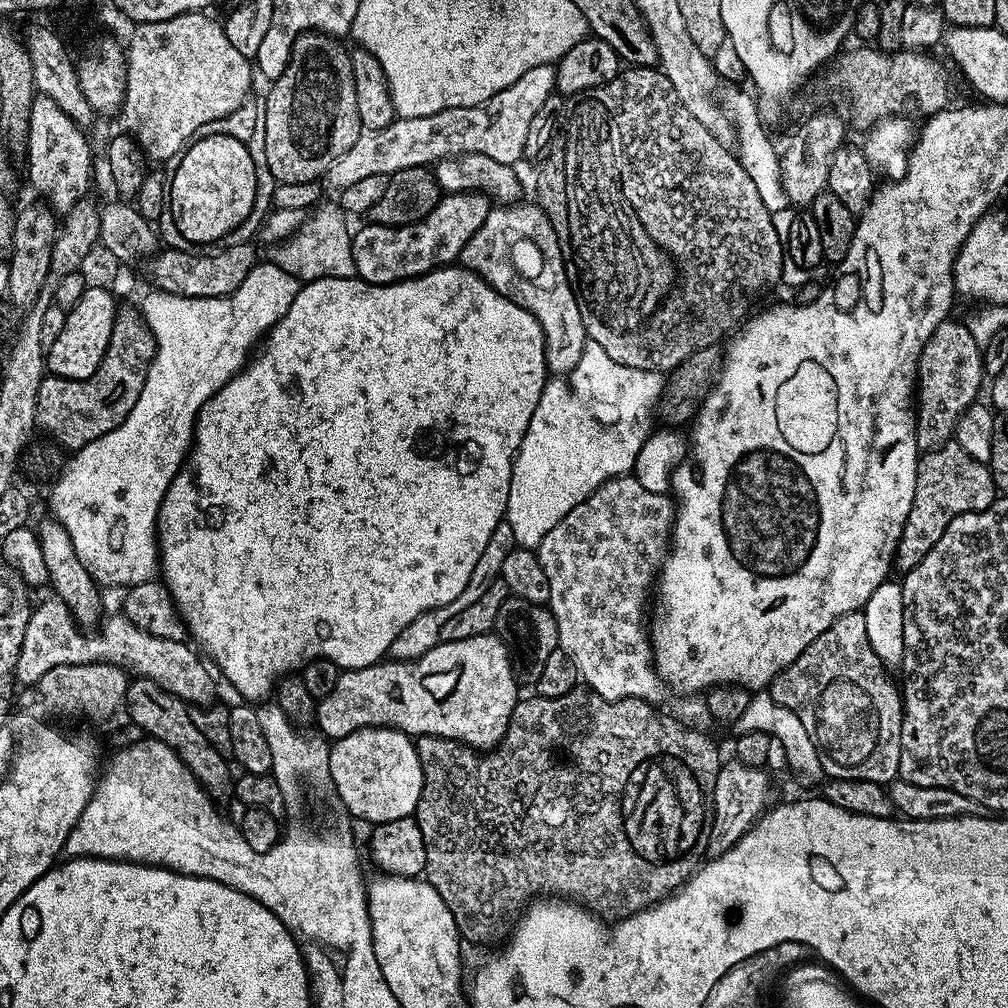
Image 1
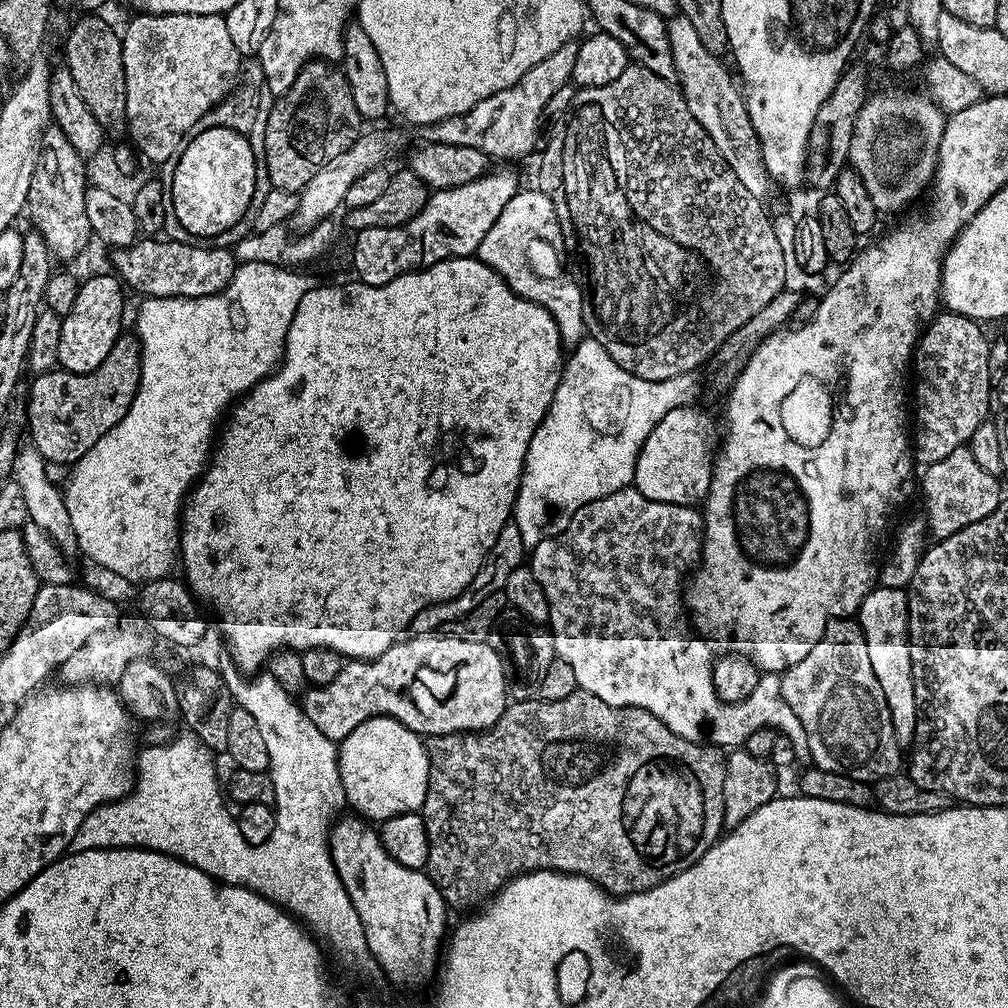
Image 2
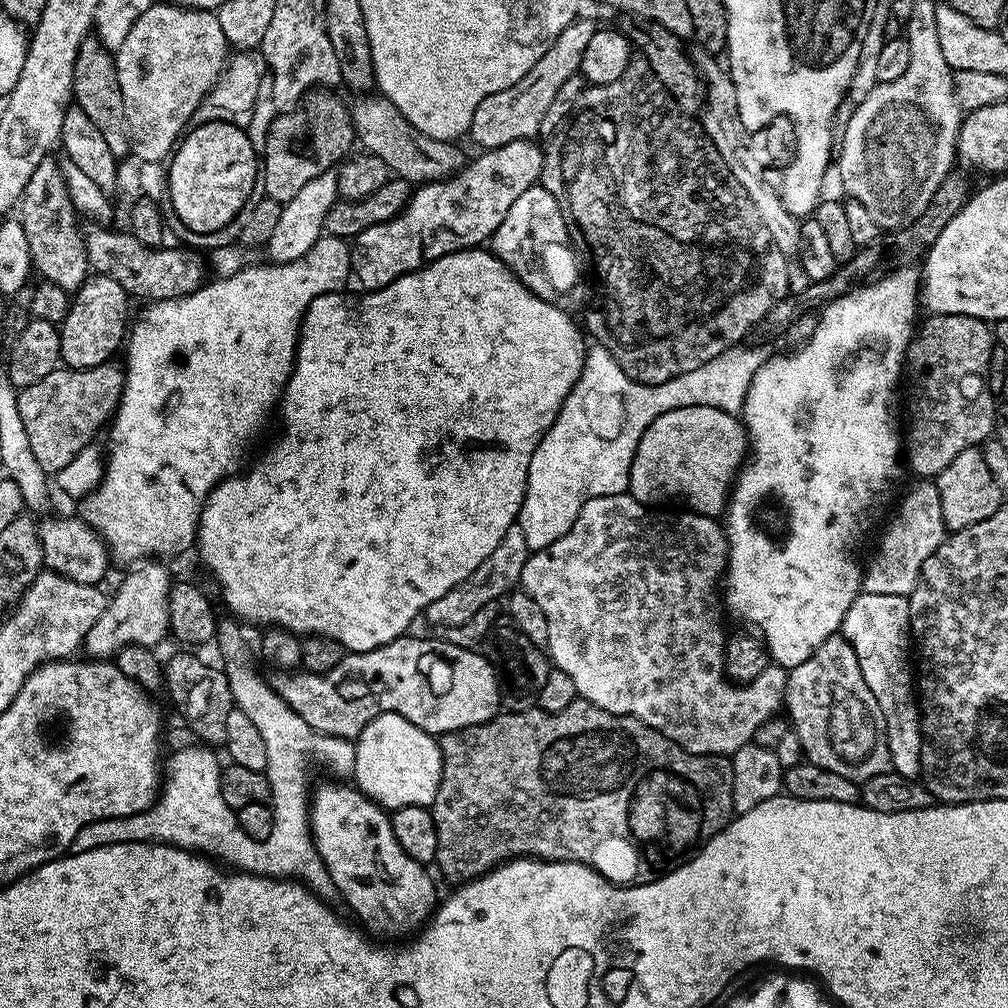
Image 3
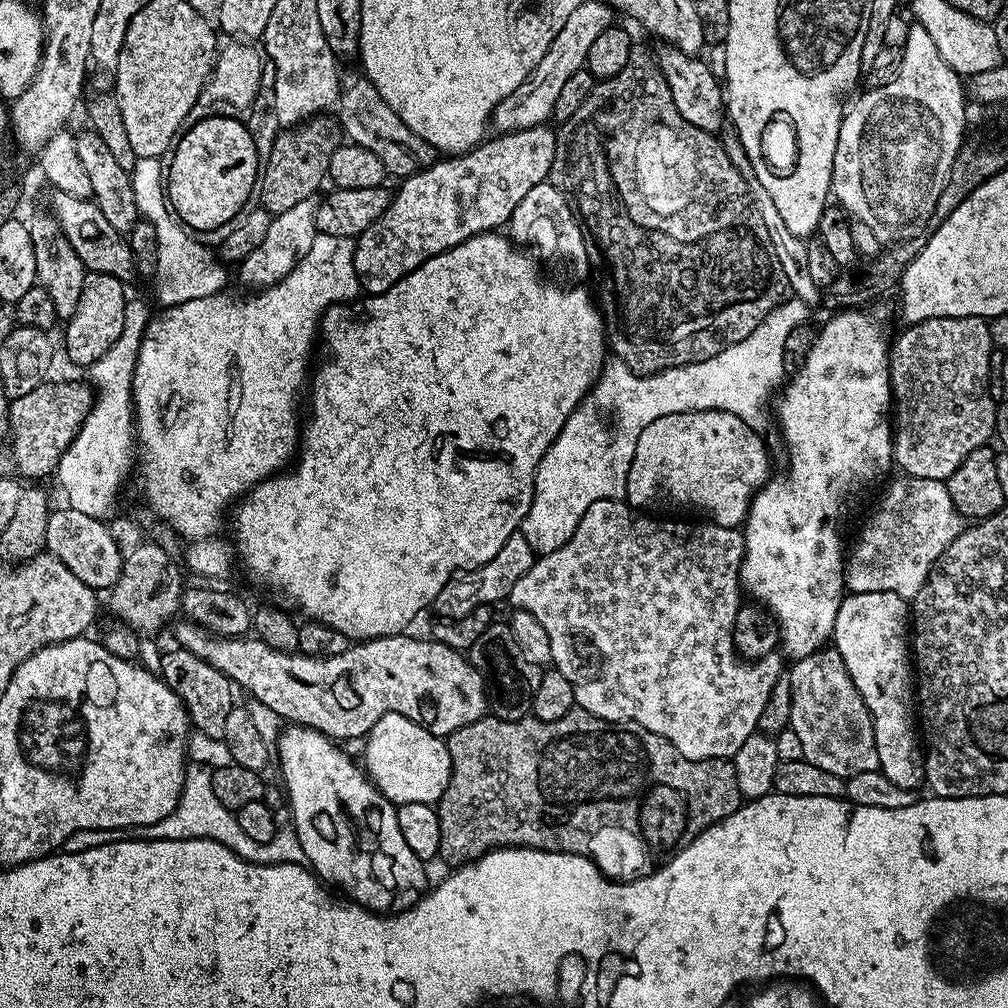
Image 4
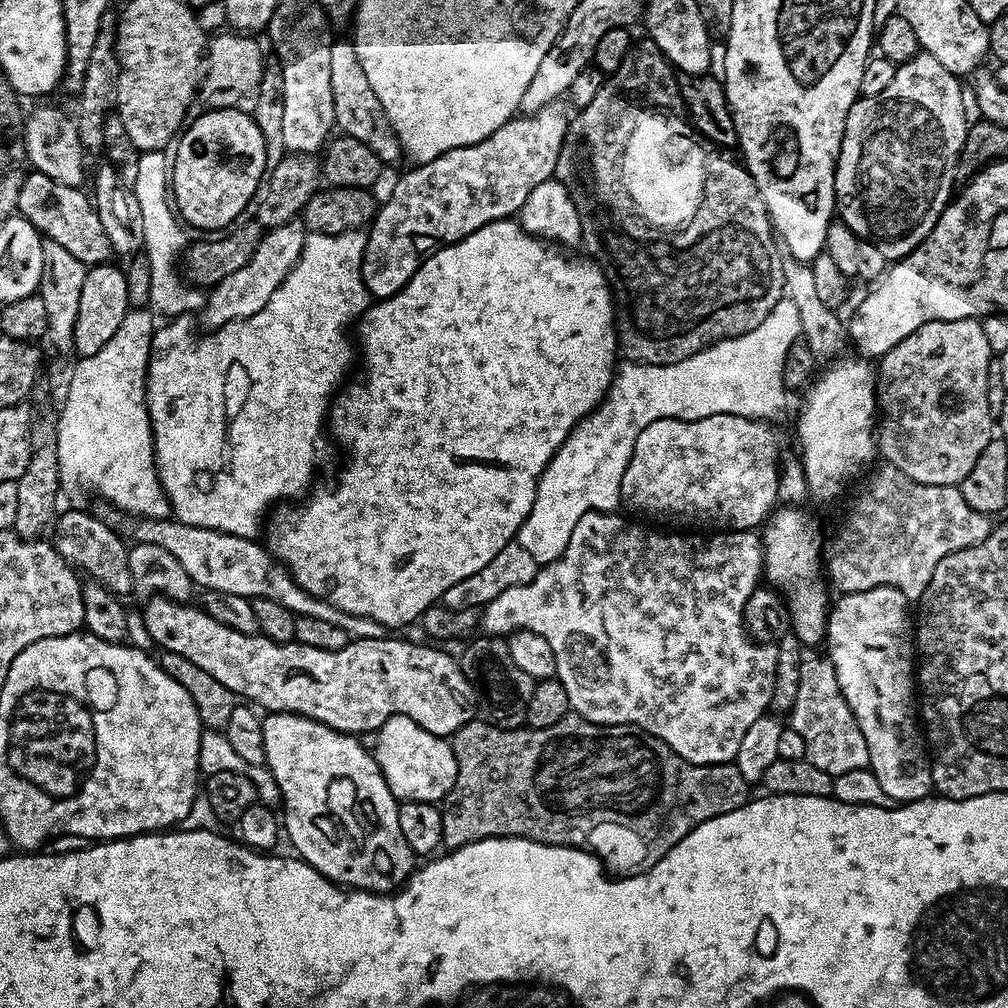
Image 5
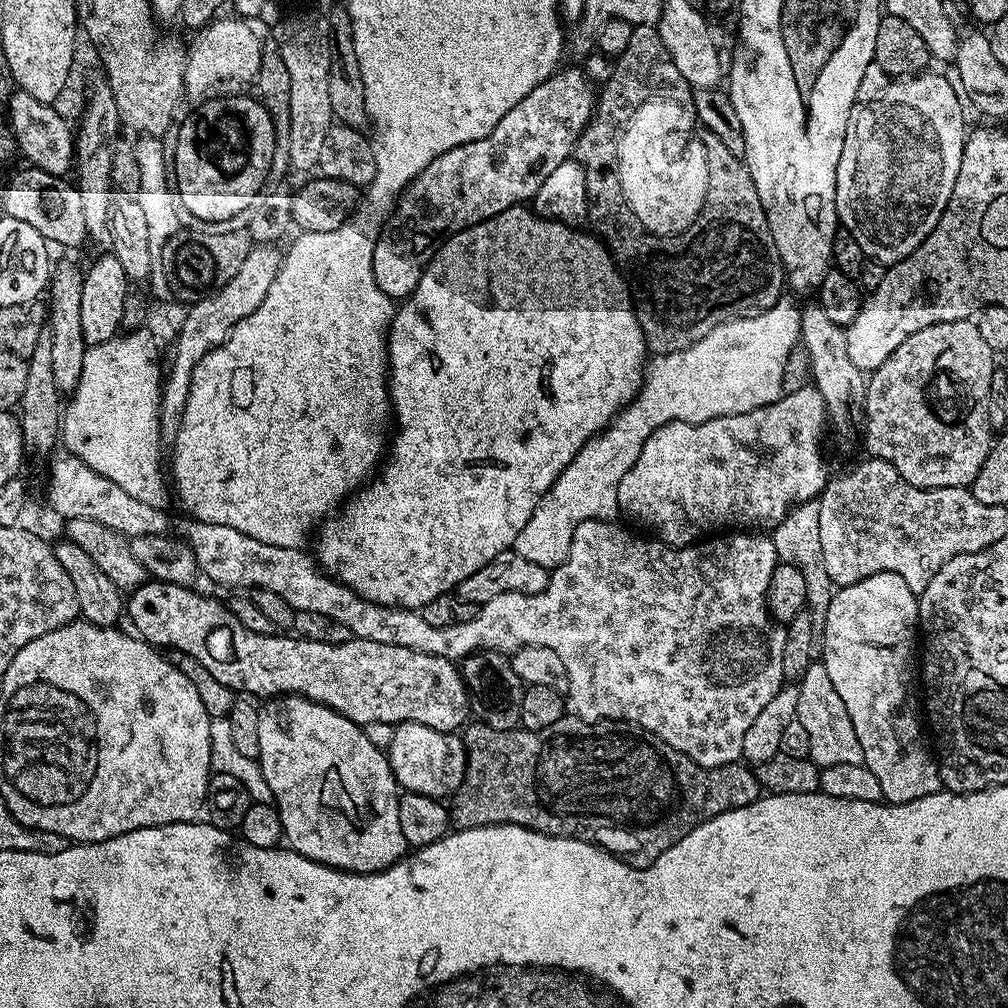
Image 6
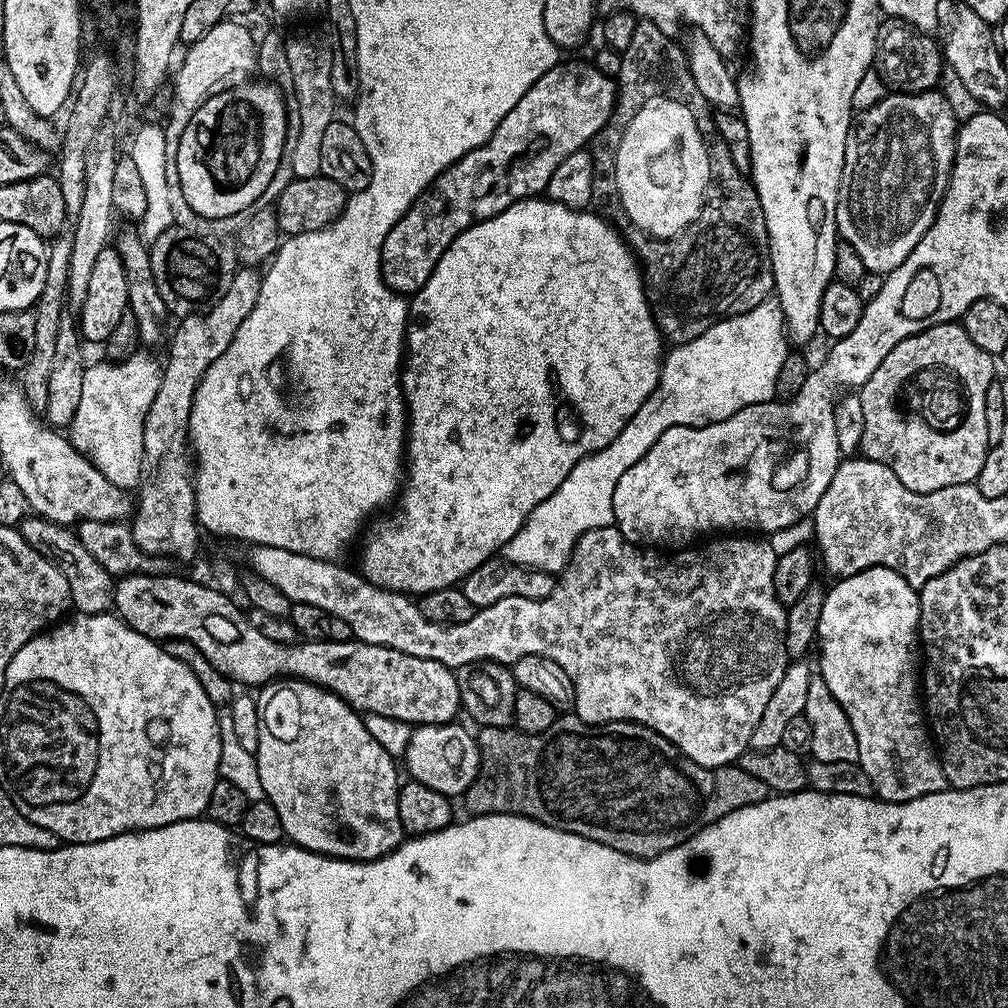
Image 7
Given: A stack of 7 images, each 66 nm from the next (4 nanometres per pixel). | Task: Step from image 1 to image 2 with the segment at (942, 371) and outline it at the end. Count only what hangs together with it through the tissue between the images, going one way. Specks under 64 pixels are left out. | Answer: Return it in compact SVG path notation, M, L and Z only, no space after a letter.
M947 310L941 311L939 315L933 319L932 323L927 325L921 331L920 339L916 341L916 350L914 353L914 372L916 368L916 412L914 408L914 427L910 432L910 440L914 445L914 460L917 465L927 466L934 462L942 462L942 458L946 458L946 454L954 454L954 450L965 447L970 437L974 434L974 430L978 430L978 426L982 426L984 420L989 419L988 403L991 405L994 400L994 387L990 382L989 363L985 356L988 353L989 337L984 337L984 332L977 321L966 318L957 312Z

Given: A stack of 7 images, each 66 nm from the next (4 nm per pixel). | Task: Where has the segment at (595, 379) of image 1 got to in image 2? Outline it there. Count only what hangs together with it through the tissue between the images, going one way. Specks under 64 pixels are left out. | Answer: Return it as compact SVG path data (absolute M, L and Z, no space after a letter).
M585 338L567 357L560 385L526 450L520 489L516 495L514 522L522 534L525 549L531 550L546 538L556 536L574 518L582 506L629 487L636 479L638 454L650 438L650 430L675 408L693 403L696 396L695 375L675 376L665 380L643 380L618 366L597 340Z

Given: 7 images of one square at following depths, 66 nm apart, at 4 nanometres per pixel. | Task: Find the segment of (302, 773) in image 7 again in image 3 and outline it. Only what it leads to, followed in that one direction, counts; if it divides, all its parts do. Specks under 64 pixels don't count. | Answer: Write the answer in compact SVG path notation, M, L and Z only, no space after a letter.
M324 784L311 793L310 823L312 840L330 874L333 889L338 896L340 892L369 933L404 938L431 917L438 904L436 884L428 877L429 869L414 862L398 846L391 815L379 804L355 787Z

